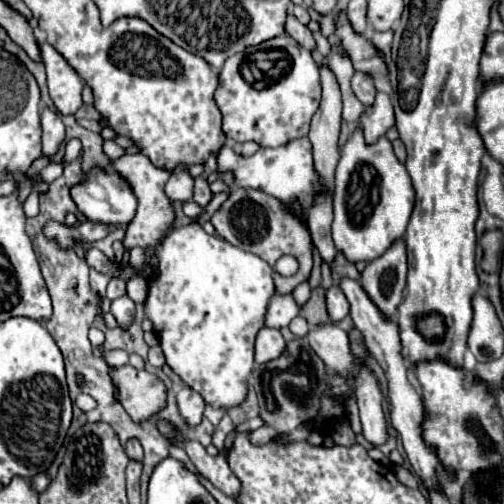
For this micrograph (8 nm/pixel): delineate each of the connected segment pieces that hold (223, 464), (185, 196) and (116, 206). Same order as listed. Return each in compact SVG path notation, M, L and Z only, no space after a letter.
M187 441L183 443L183 449L193 461L193 465L197 467L197 471L203 477L207 477L217 489L221 489L229 497L235 497L239 493L239 479L235 479L223 453L219 453L217 457L211 457L199 441Z
M177 169L167 181L165 191L171 201L189 201L193 197L193 177L187 169Z
M93 167L89 173L83 175L81 183L71 187L71 199L75 201L81 215L85 215L89 221L101 223L127 225L137 209L137 197L131 185L117 171L103 171L101 167Z

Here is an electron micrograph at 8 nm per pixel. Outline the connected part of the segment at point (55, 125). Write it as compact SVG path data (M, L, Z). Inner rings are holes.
M41 105L41 131L43 131L43 155L51 157L65 139L65 127L57 113Z

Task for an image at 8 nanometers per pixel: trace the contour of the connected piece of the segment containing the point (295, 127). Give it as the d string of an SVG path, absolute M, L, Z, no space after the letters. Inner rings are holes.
M279 35L261 45L247 47L227 59L219 71L215 103L223 115L221 129L227 139L237 143L255 141L261 147L279 147L287 139L305 137L313 113L319 107L321 83L319 67L311 51L289 35ZM261 63L273 63L269 69Z

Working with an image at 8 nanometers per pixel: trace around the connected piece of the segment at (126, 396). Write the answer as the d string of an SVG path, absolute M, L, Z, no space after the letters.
M123 365L109 367L109 377L119 393L119 401L135 421L143 421L165 405L167 391L157 375Z

